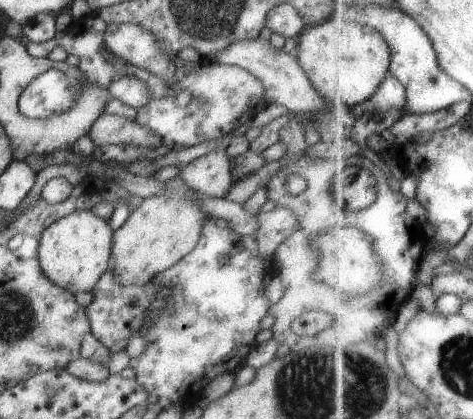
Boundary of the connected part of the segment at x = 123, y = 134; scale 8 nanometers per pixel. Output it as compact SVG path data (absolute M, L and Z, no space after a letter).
M105 113L93 123L90 136L99 147L125 143L133 147L145 147L145 149L153 147L155 149L163 143L155 131L141 127L137 120L131 121L120 115Z

